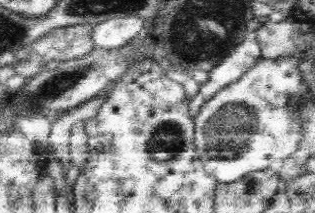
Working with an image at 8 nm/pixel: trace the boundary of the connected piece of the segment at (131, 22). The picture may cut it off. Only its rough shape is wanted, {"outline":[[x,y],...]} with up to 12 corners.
{"outline":[[137,16],[95,25],[96,48],[123,48],[148,29]]}

